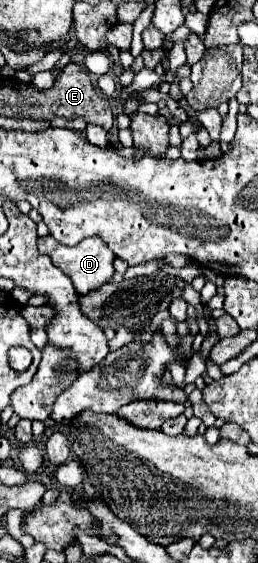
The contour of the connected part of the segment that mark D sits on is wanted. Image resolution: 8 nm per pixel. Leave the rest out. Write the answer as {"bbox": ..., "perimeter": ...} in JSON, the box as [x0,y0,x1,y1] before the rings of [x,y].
{"bbox":[37,235,115,295],"perimeter":[[[51,235],[43,237],[37,241],[37,249],[43,255],[49,255],[53,265],[59,267],[75,285],[79,295],[87,295],[93,289],[99,289],[101,285],[105,285],[111,277],[113,277],[113,259],[115,255],[111,253],[111,249],[99,239],[99,237],[87,237],[81,243],[77,243],[75,247],[65,247],[59,245]]]}

